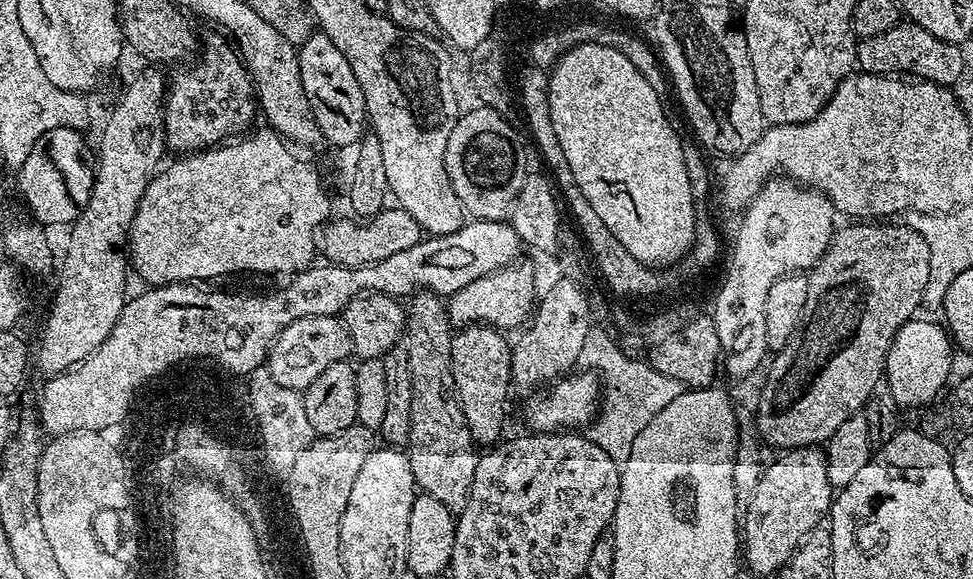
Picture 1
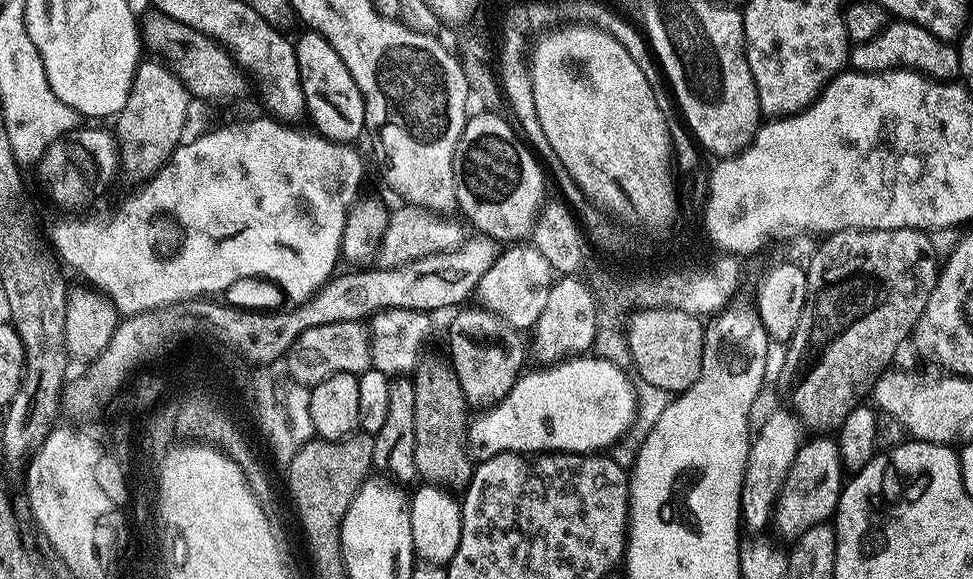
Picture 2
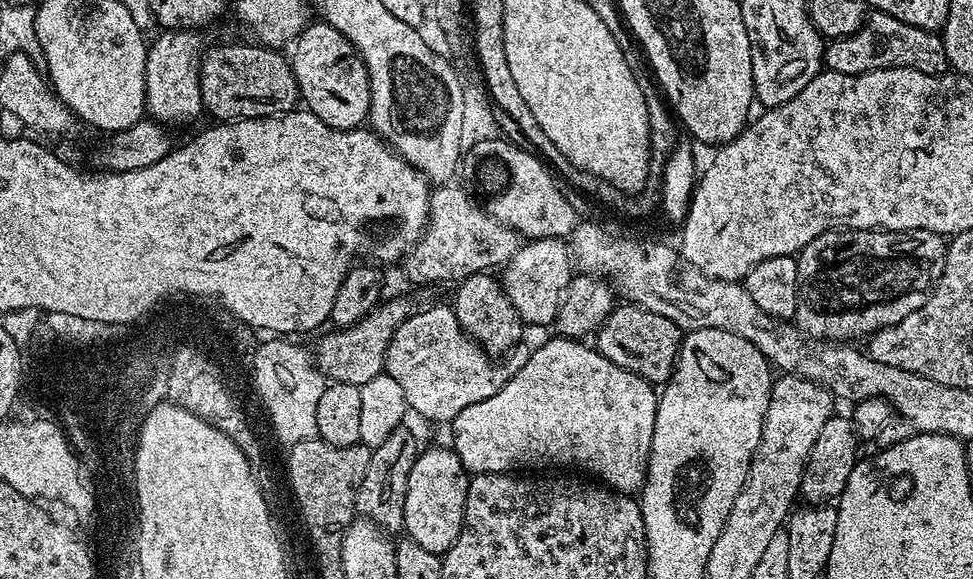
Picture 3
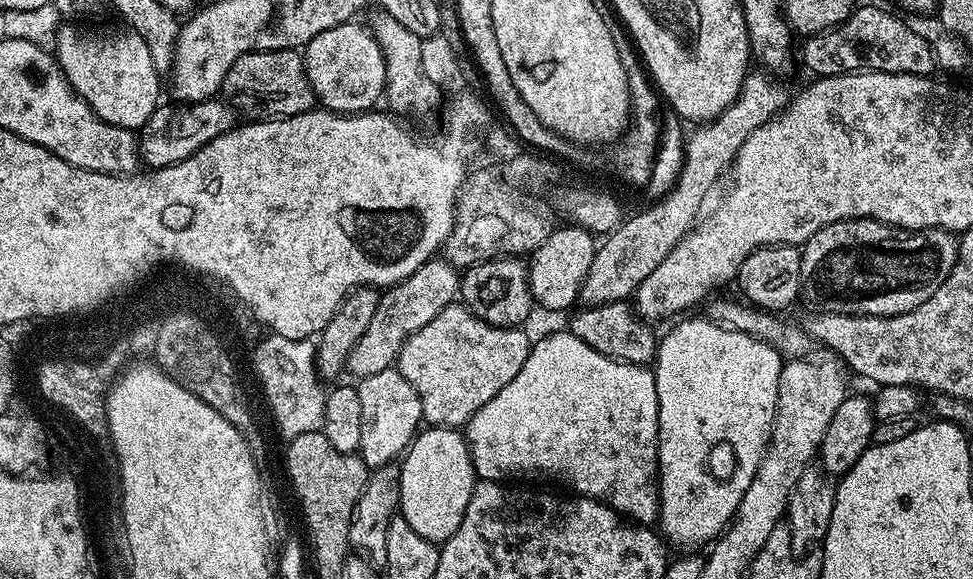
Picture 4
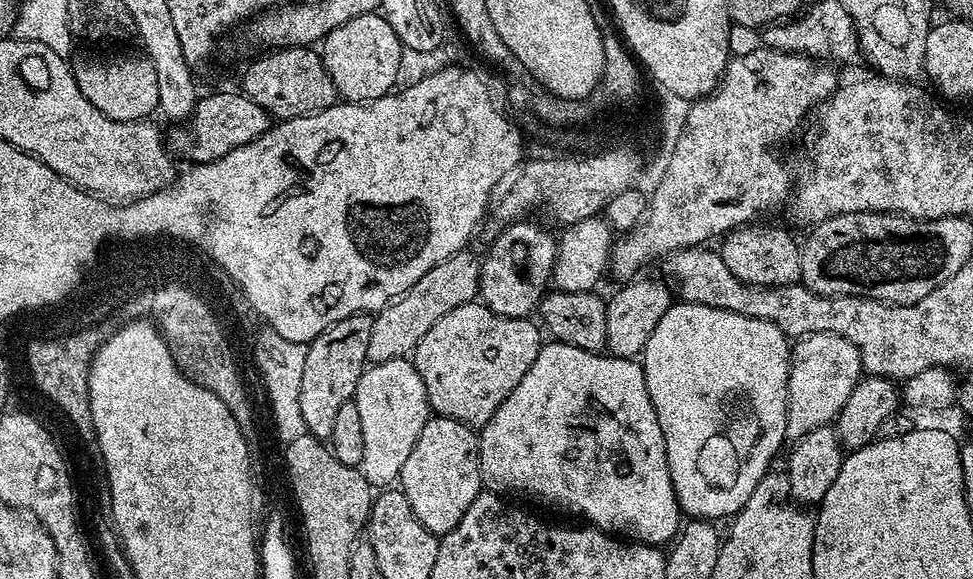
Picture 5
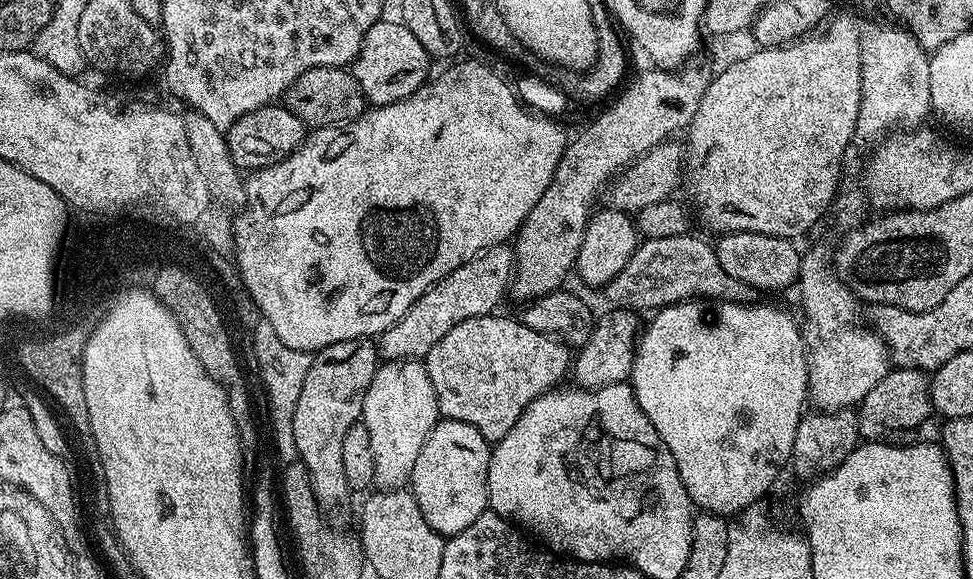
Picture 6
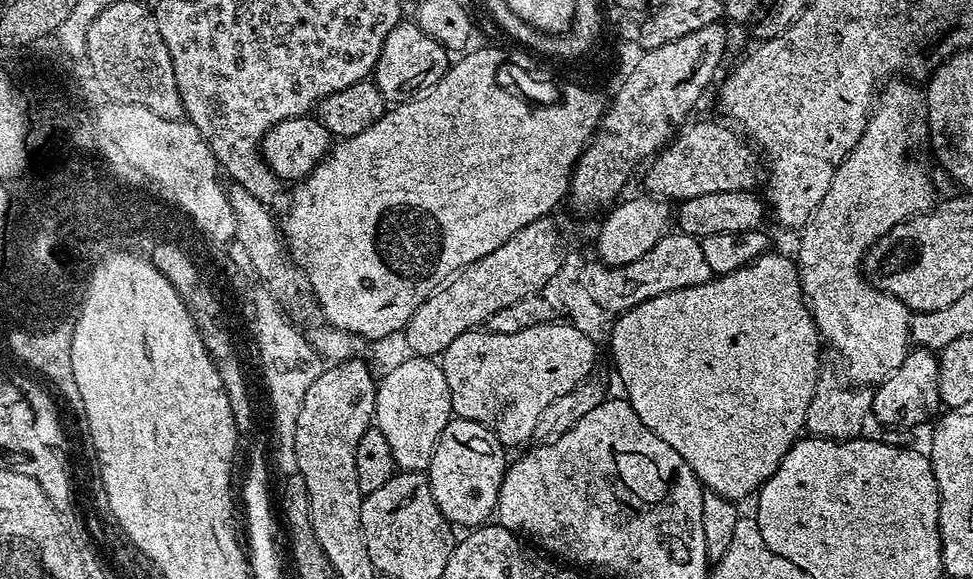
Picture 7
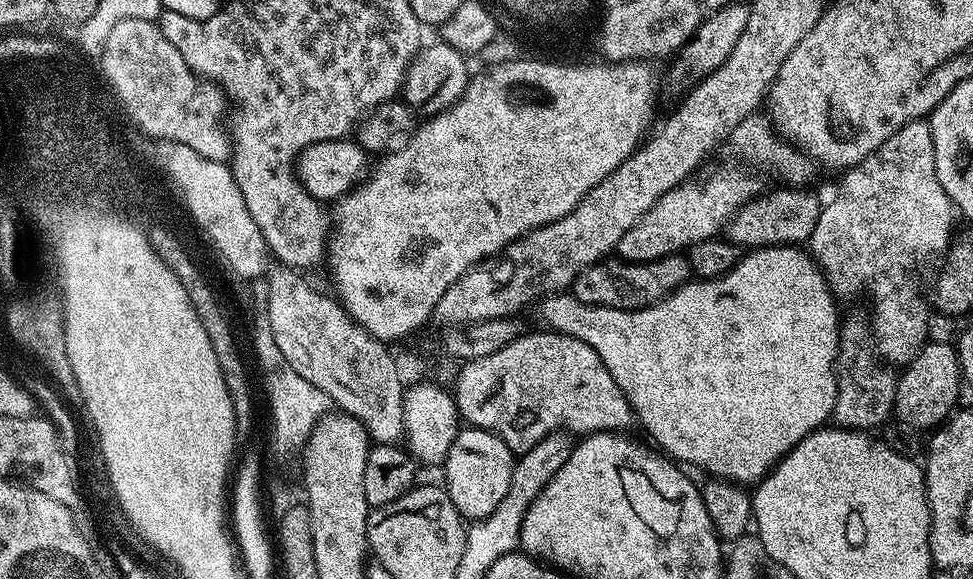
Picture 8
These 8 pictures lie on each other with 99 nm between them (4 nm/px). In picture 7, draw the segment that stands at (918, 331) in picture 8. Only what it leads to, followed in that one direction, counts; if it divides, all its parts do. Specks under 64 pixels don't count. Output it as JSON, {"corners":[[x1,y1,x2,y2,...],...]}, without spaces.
{"corners":[[904,78,893,79,891,82,888,82,888,83,893,82,893,84,888,84,885,86,885,88,883,85,882,91,879,93,879,96,878,96,878,103,875,105,872,115,868,117,868,125,866,126,866,130,864,131,864,132,872,132,872,130,874,130,874,126,878,124,878,120,898,120,898,132,896,132,894,136,890,134,890,138,882,142,882,148,859,148,859,146,854,146,854,150,852,152,849,152,847,158,845,158,844,161,842,162,842,166,838,166,838,170,834,174,834,182,830,182,830,190,826,190,826,198,822,198,822,202,818,206,818,210,815,212,815,214,812,215,811,222,809,222,809,224,807,224,807,226,803,228,803,230,799,233,800,260,798,259,798,271,800,274,800,288,804,294,804,303,807,304,808,309,812,311,812,317,814,318,814,322,816,323,816,331,819,332,821,341,823,341,823,343,827,345,827,347,829,344,829,346,832,347,834,351,840,352,841,358,844,359,844,368,846,371,848,371,849,378,847,377,847,379,851,381,853,385,856,385,856,386,878,386,882,382,886,382,886,378,890,378,890,374,894,374,894,370,898,370,898,366,902,366,902,362,904,361,905,358,908,357,908,354,910,351,910,337,912,335,912,317,913,317,913,313,908,311,907,306,905,306,905,304,902,303,901,300,899,300,898,298,894,298,893,296,891,296,890,294,886,294,885,292,879,292,879,290,866,279,865,273,862,271,862,261,865,259,868,249,871,248,876,243,877,240,884,239,884,236,887,235,887,233,889,232,891,228,893,228,893,226,895,226,896,224,901,224,901,222,904,220,910,220,912,219,913,216,921,216,923,212,932,211,934,205,937,203,937,200,938,200,938,197,936,197,936,188,934,185,932,185,932,176,930,173,928,173,928,156,926,153,924,153,924,144,926,148,926,141,929,139,929,136,930,136,930,133,928,131,928,101,926,99,925,93,921,91,921,89,919,92,919,90,916,89,914,85,907,84,906,81,900,80,900,79,904,79]]}

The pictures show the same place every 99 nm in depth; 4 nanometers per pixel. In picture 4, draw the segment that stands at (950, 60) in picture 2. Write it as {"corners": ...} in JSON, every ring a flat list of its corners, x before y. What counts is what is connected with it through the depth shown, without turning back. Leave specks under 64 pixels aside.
{"corners":[[864,6,856,7,850,14,850,18,846,18,846,22,842,22,836,28,828,28,824,32,820,32,817,36,807,37,804,43,804,64,813,73,813,77,821,76,846,76,850,72,901,72,902,74,910,74,911,76,927,76,933,75,932,71,937,71,936,53,933,45,928,44,928,40,924,36,919,36,912,28,904,28,904,24,900,20,895,20,890,13,884,8,864,8]]}

